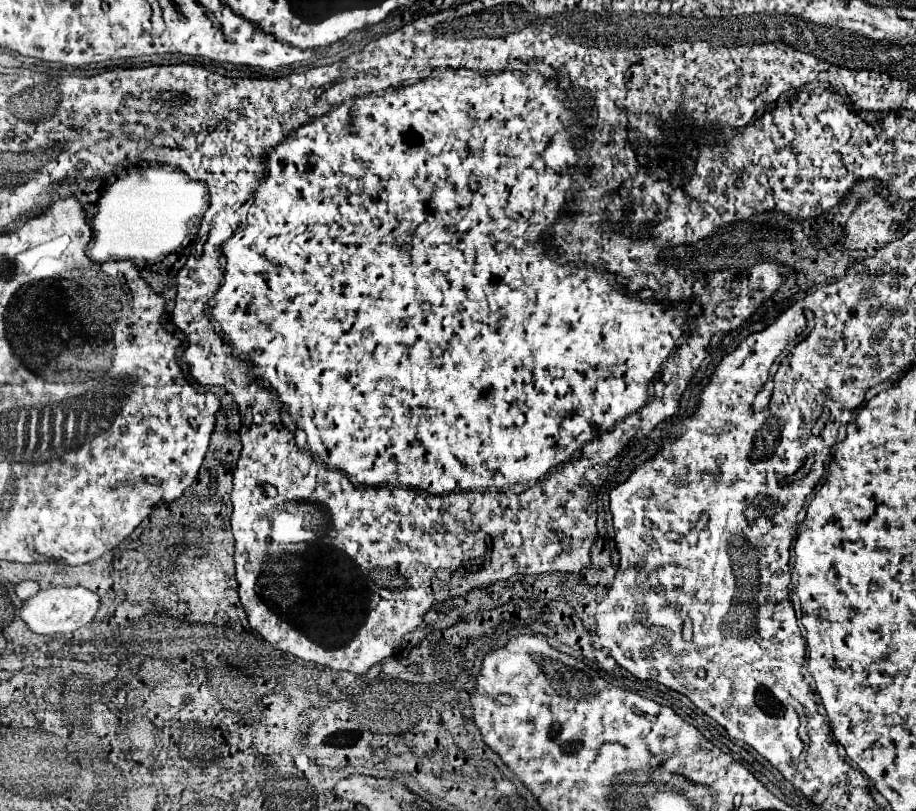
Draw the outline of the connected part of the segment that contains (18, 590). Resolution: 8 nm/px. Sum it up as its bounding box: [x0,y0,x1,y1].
[14,580,38,600]

